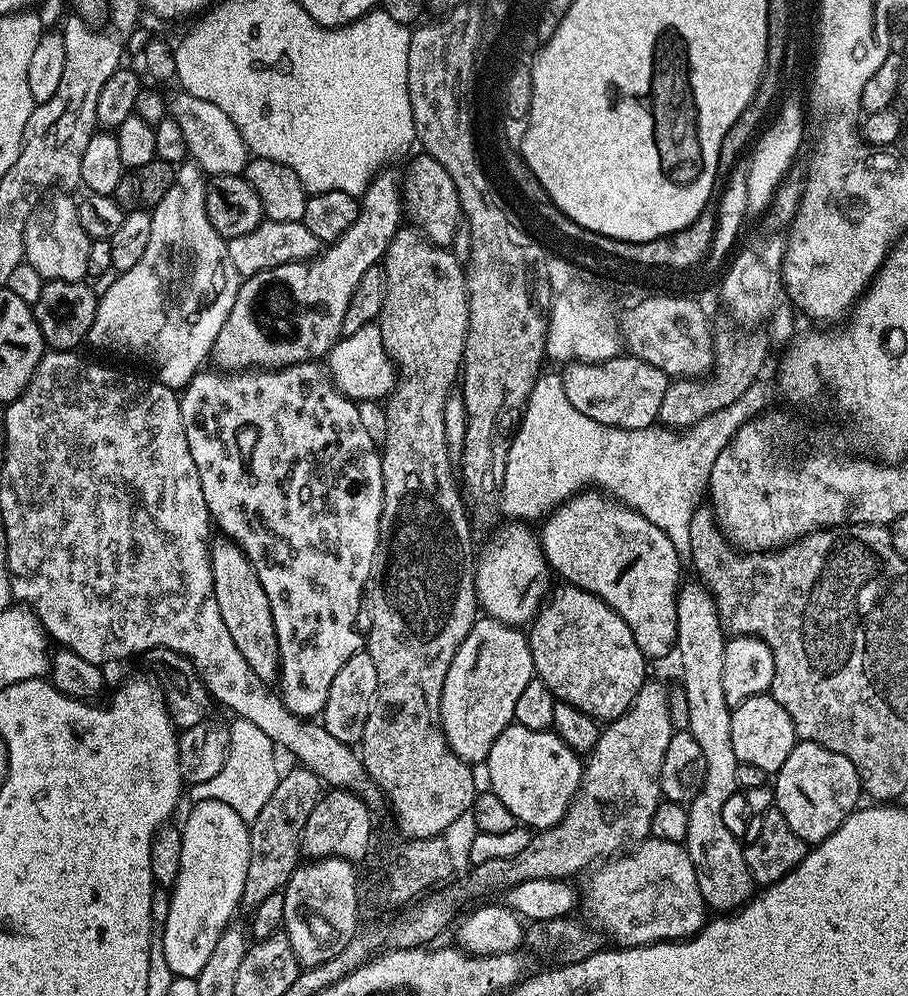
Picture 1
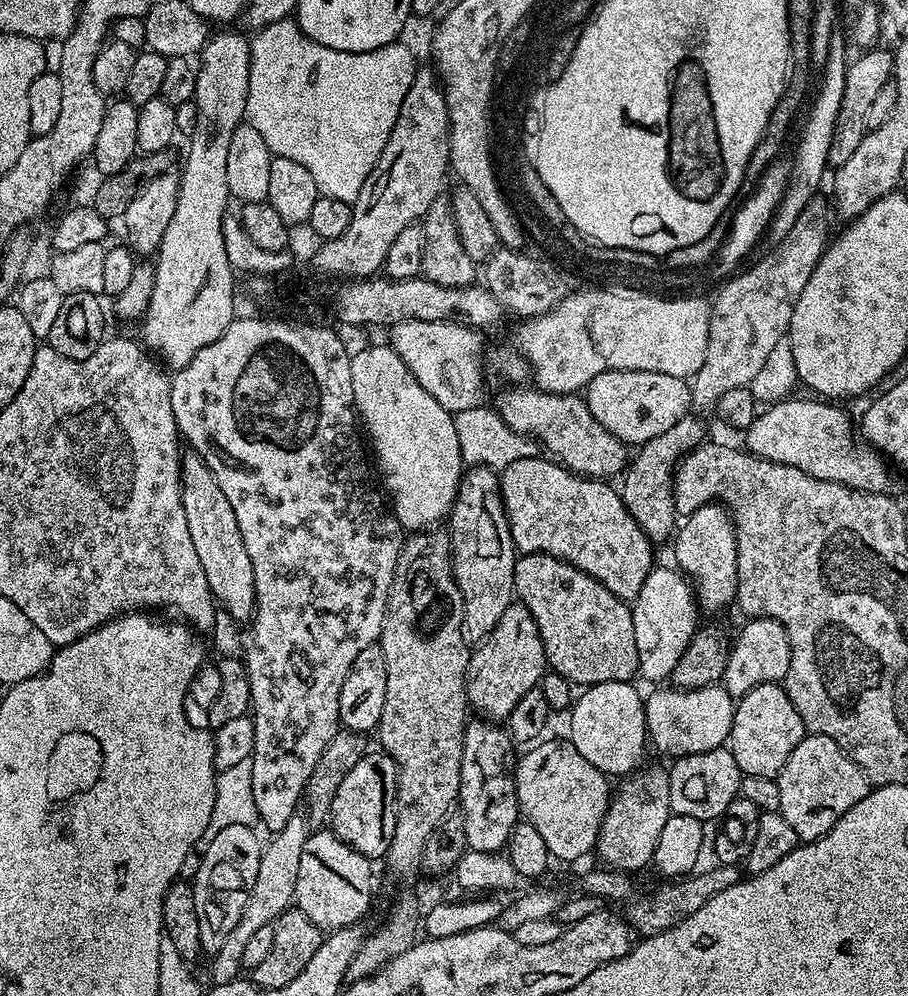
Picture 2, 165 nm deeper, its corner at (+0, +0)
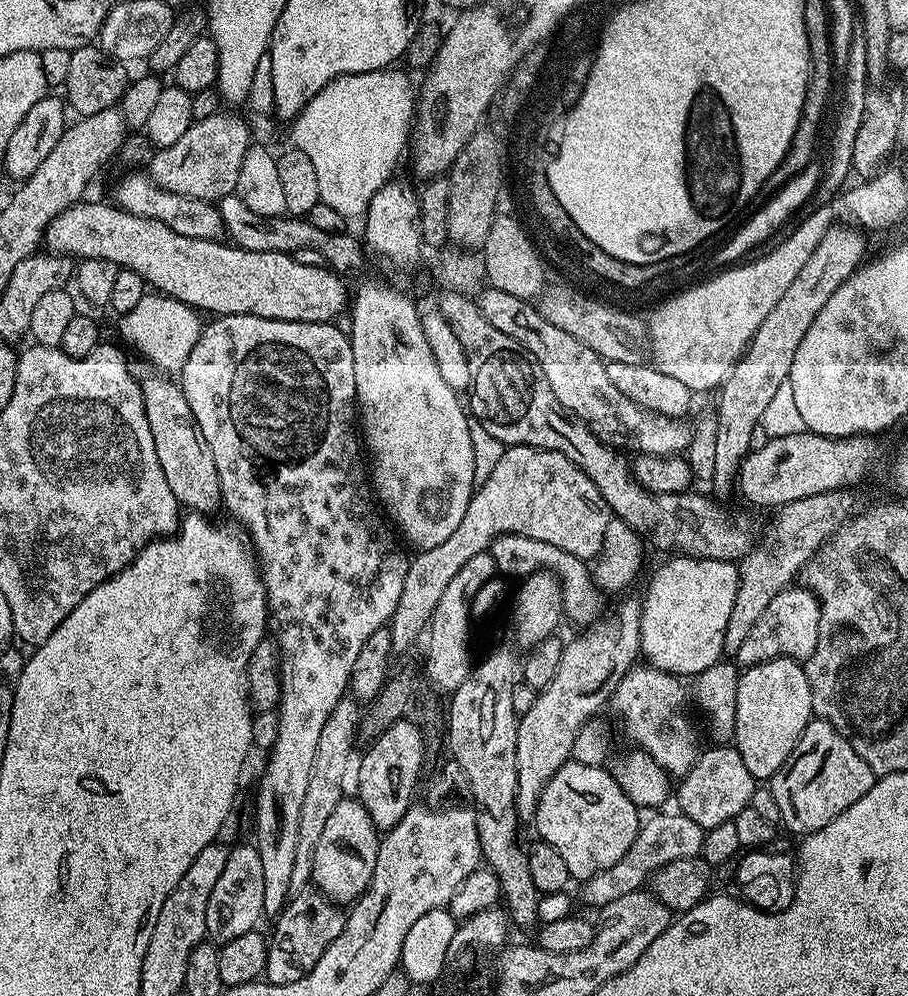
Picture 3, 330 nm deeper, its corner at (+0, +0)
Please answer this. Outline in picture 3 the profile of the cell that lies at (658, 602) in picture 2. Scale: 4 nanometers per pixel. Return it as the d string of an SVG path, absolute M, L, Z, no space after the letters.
M673 555L652 578L652 582L648 586L648 594L642 598L642 618L640 619L640 651L643 659L651 667L662 670L663 672L671 672L672 675L681 678L695 678L702 674L703 671L714 667L716 663L722 660L725 655L724 643L726 642L726 626L730 622L730 610L734 606L734 602L738 598L738 586L740 585L740 569L731 560L695 560L689 556Z

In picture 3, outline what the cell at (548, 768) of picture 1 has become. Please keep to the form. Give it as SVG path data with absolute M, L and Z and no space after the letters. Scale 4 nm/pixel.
M567 760L544 787L536 807L534 823L540 835L537 837L558 850L573 881L585 882L614 866L632 847L642 823L641 809L623 792L615 775L605 768Z

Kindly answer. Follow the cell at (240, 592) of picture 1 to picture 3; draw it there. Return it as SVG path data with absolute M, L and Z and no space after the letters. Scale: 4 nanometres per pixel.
M164 374L143 377L140 380L142 398L146 406L146 422L150 422L150 435L154 438L154 450L158 454L158 462L162 465L162 474L166 474L166 483L174 490L174 498L185 509L196 514L212 514L221 507L220 483L218 482L218 466L214 466L214 454L210 454L210 445L202 438L202 430L194 418L194 410L190 410L190 402L186 402L186 394L180 389L175 379Z

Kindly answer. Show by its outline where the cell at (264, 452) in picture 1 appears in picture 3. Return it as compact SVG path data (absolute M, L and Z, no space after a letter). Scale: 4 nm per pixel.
M217 316L209 319L209 321L209 324L207 321L207 323L201 327L198 342L194 344L194 350L190 350L190 358L186 358L186 366L178 374L178 383L180 389L186 394L186 402L190 402L190 410L194 410L194 418L202 430L202 438L206 438L207 444L210 445L210 454L214 454L214 466L218 466L218 482L220 483L220 498L223 507L225 509L228 507L229 514L237 520L235 523L239 525L239 527L246 533L247 539L250 541L251 547L256 553L256 559L260 565L260 574L264 577L264 589L268 595L268 623L270 625L270 632L274 637L280 651L281 694L278 707L280 725L278 726L278 738L274 742L272 749L267 753L268 765L266 765L264 768L264 777L262 777L260 780L260 790L256 796L256 840L254 839L254 846L258 850L258 858L262 858L264 916L268 918L275 918L279 916L280 911L284 909L284 905L288 903L290 893L293 891L291 886L291 874L294 871L294 860L297 857L302 802L306 795L306 788L310 783L311 767L314 766L314 758L315 755L318 754L318 740L322 735L322 730L325 729L326 720L330 718L330 714L332 714L334 708L338 706L338 702L343 699L346 696L346 693L349 691L352 683L354 661L358 659L358 653L362 651L362 645L366 643L366 638L370 638L370 634L374 634L374 630L385 627L385 625L391 621L394 610L398 606L398 597L402 595L402 582L406 582L406 570L408 569L410 556L409 553L406 554L402 549L400 549L401 541L398 539L397 533L390 527L389 521L382 515L381 509L378 507L377 501L374 499L374 489L370 483L370 472L366 467L365 457L362 455L362 440L358 435L358 405L356 403L354 354L352 353L351 339L349 339L345 333L343 336L343 334L335 328L337 325L332 322L327 324L311 324L310 322L286 322L285 320L271 320L270 318L258 318L257 316Z

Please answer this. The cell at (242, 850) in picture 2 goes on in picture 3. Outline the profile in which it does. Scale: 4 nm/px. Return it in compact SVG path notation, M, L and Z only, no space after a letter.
M251 843L239 844L229 851L226 866L218 882L214 882L214 890L210 890L210 902L206 906L208 936L216 942L238 938L238 934L253 931L264 916L262 858L258 858L258 850Z

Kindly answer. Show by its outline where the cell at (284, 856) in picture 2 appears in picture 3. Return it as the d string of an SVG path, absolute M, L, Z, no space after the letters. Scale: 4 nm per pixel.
M345 696L338 702L330 718L326 720L325 729L322 730L322 735L318 740L318 754L315 755L314 766L311 767L310 772L310 783L302 802L297 857L291 874L293 891L300 891L309 885L313 872L314 851L319 839L322 838L323 827L326 826L327 819L333 814L338 802L345 797L344 784L352 748L354 742L357 743L358 740L361 715L362 708L359 701Z

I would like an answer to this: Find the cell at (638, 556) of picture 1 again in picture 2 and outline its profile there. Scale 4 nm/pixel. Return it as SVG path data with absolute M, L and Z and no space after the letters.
M540 454L523 456L521 460L507 464L499 473L499 482L517 553L541 552L565 560L570 566L590 574L590 578L602 582L602 586L606 586L606 590L610 590L610 594L614 594L619 600L631 602L636 599L636 595L642 590L642 582L646 582L654 567L654 544L628 512L621 493L608 485L611 483L569 472L555 459L545 458Z

